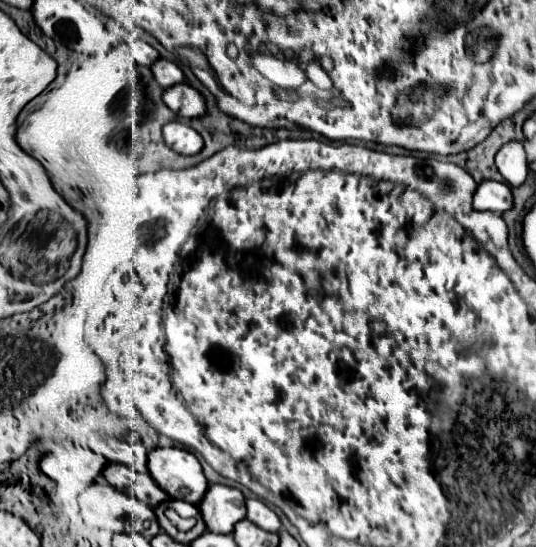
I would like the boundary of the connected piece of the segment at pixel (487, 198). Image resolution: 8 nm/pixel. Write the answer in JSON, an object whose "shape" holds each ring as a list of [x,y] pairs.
{"shape":[[[483,181],[483,185],[477,185],[473,207],[503,213],[513,205],[511,187],[501,181]]]}

